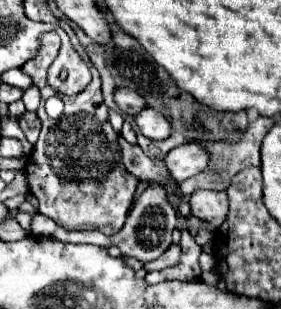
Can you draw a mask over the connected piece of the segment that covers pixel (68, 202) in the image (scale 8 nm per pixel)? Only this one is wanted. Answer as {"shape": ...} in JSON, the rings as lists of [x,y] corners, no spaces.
{"shape":[[[56,33],[40,35],[40,51],[28,63],[24,73],[32,77],[32,83],[40,89],[42,101],[38,117],[42,121],[40,139],[26,163],[26,181],[30,193],[40,201],[38,211],[54,219],[60,227],[74,229],[98,229],[104,235],[112,235],[122,229],[126,213],[132,203],[136,185],[140,183],[122,165],[118,135],[108,123],[108,107],[102,105],[102,91],[98,71],[92,67],[92,81],[88,87],[72,97],[60,97],[64,101],[64,113],[58,119],[50,119],[44,111],[44,101],[54,95],[54,89],[46,83],[46,71],[58,55],[60,37]]]}

